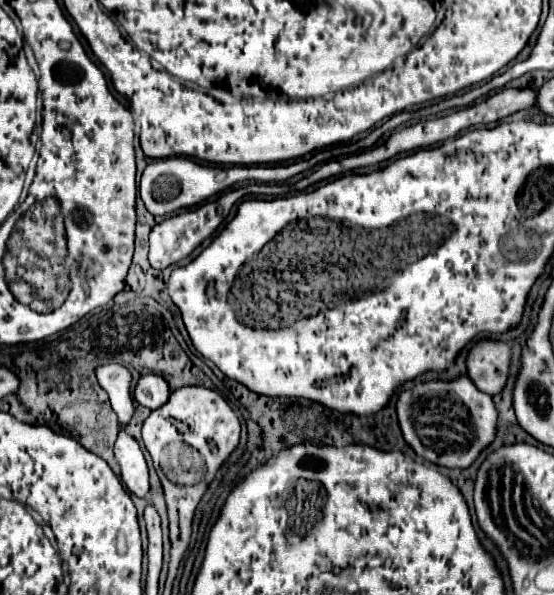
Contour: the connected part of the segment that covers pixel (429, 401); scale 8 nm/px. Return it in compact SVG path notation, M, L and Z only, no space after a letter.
M457 376L455 380L415 380L413 388L399 392L395 410L405 442L417 456L439 466L469 468L477 454L495 438L495 404L467 376Z

